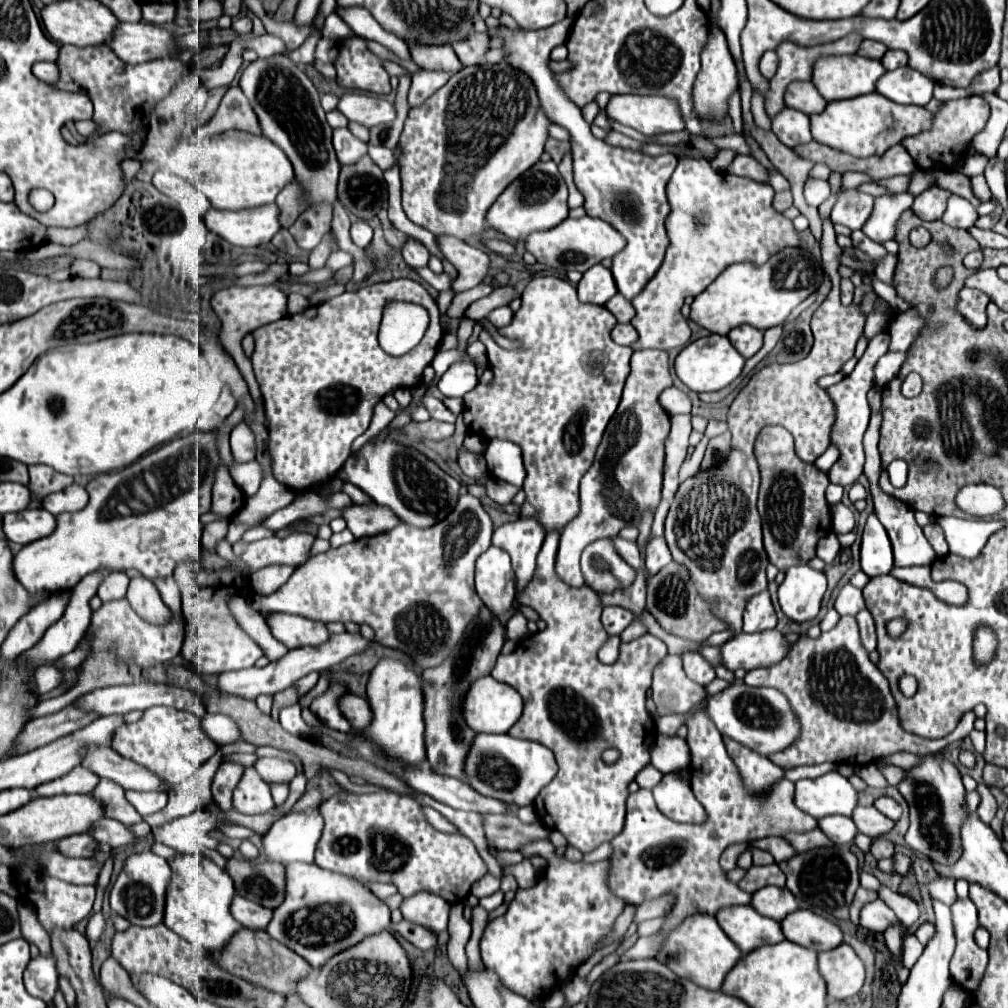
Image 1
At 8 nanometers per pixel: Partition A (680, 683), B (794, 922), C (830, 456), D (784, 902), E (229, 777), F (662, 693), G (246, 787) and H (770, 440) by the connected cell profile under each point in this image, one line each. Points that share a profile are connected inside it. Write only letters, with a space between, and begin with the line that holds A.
A F
B
C
D
E
G
H

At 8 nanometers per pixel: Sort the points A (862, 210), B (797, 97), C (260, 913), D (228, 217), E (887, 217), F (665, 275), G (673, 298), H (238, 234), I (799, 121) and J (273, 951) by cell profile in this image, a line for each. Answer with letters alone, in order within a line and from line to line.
A
B
C
D H
E
F G
I
J

